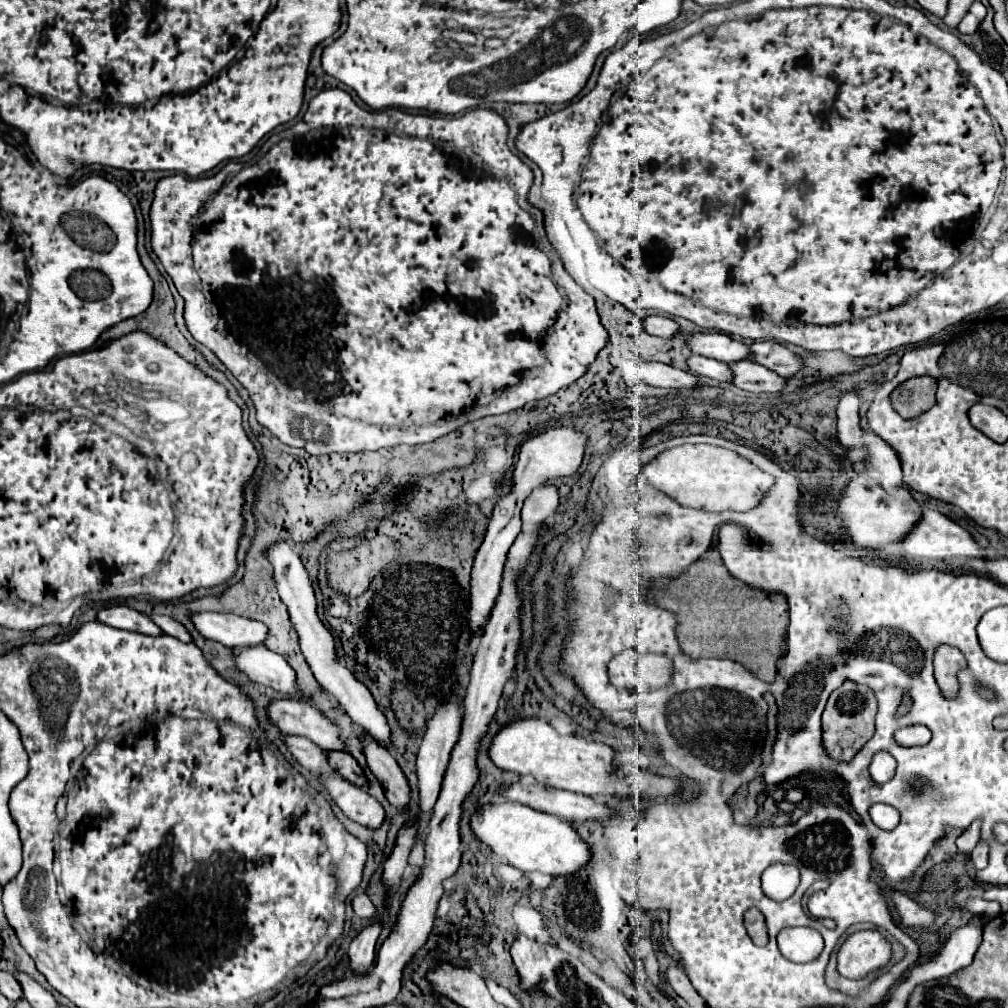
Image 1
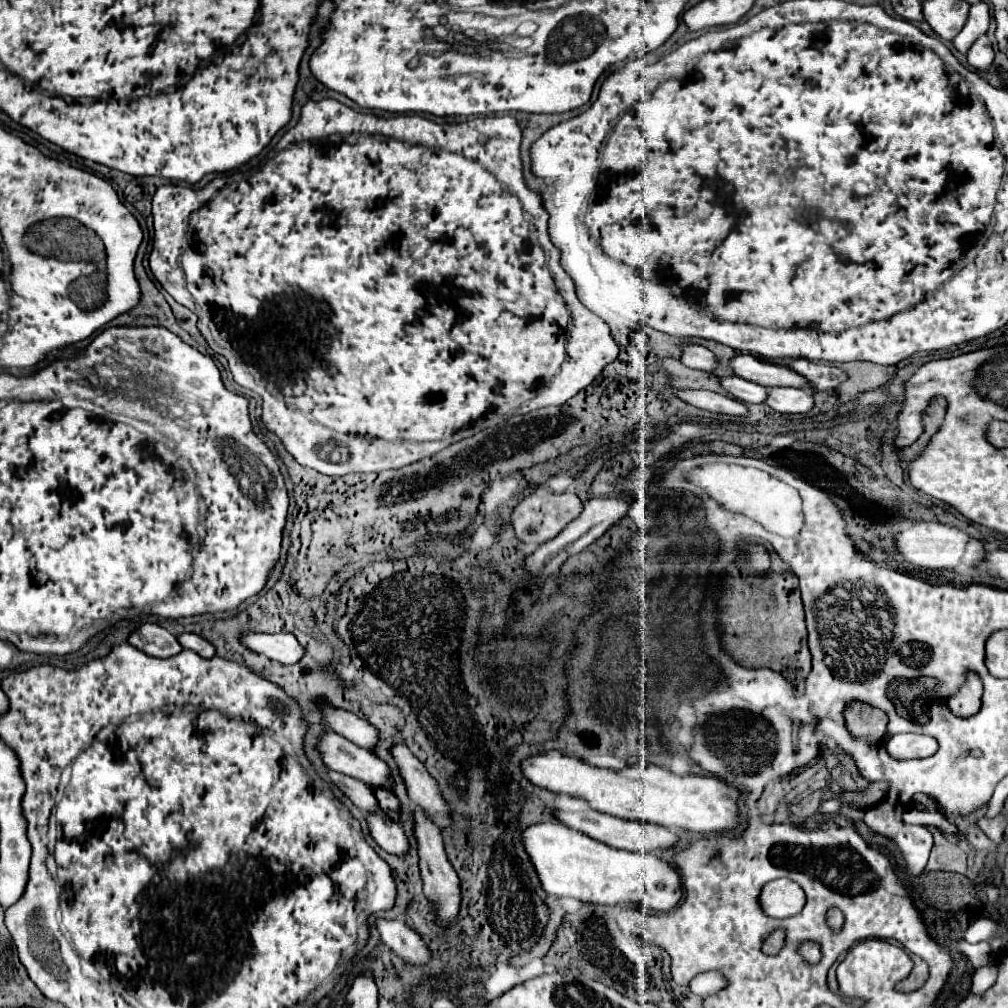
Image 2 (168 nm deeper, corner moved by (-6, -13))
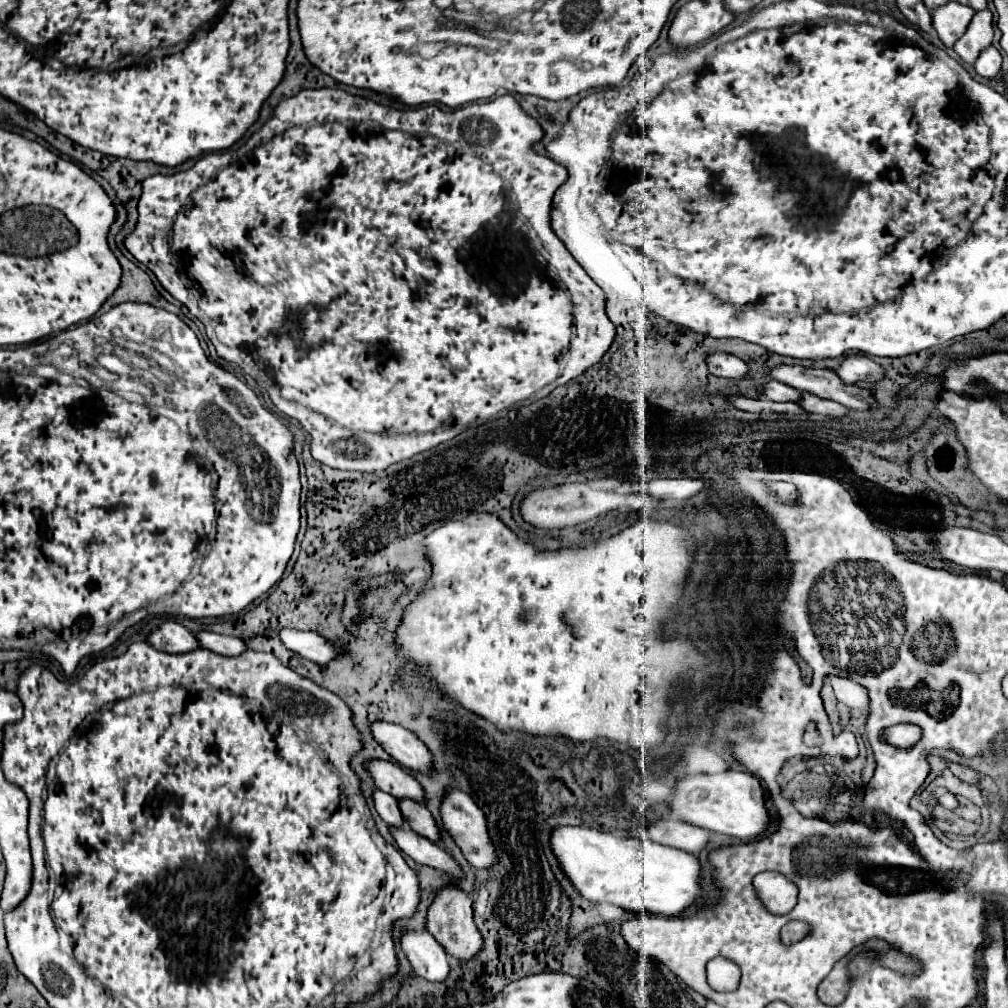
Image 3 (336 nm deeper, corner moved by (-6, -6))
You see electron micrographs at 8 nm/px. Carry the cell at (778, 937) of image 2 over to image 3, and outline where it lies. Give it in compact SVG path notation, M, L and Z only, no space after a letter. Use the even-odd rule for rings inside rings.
M794 920L794 922L788 922L784 928L782 928L782 932L780 932L780 940L784 942L784 944L794 944L794 942L798 942L810 932L809 926L806 926L804 922L798 922L798 920Z

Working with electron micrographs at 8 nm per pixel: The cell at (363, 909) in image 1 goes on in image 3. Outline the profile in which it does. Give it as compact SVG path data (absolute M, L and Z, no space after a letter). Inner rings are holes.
M404 930L400 936L402 950L412 964L416 976L422 976L430 982L444 982L450 964L444 948L428 934L428 930Z

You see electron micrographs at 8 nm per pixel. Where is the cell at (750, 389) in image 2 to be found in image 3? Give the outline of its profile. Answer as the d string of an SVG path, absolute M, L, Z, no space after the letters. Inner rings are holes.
M770 380L764 384L762 388L762 394L768 398L768 400L776 400L776 402L798 402L800 400L800 392L782 384L782 382L776 382L776 380Z

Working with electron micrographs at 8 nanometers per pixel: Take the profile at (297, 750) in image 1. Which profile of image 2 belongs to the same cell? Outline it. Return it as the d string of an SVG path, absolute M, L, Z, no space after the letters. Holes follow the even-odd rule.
M328 771L328 775L330 775L332 783L338 785L338 787L344 791L344 795L346 795L358 809L362 809L364 813L376 813L376 811L380 811L372 787L368 787L366 783L362 783L362 781L358 781L358 779L352 779L352 777L348 777L348 775L336 773L336 771Z

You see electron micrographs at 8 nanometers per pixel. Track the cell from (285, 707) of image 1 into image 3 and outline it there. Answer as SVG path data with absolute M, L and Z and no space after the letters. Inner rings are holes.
M372 758L364 764L364 768L368 770L368 774L382 792L388 792L396 798L412 798L424 802L424 792L416 778L396 762Z

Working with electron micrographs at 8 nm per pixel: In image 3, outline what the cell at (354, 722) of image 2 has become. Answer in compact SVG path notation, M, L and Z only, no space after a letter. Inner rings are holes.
M370 722L370 732L374 740L402 766L428 772L432 756L414 732L390 722Z

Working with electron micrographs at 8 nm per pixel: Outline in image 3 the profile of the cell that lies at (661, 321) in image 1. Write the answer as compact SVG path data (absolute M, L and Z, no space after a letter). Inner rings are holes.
M712 352L706 356L706 364L708 364L708 370L710 374L714 376L722 376L722 378L744 378L744 374L748 372L748 366L732 356L732 354L726 354L726 352Z

